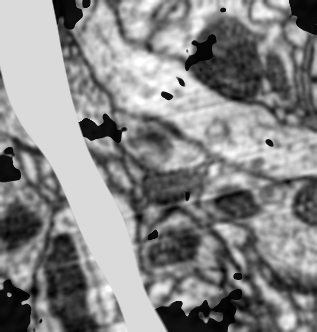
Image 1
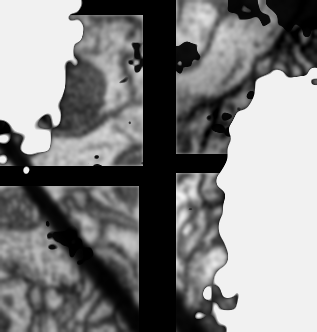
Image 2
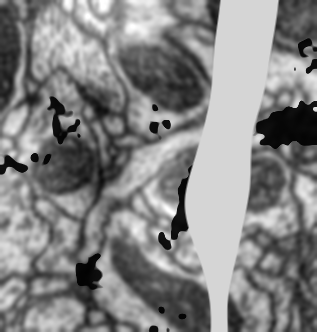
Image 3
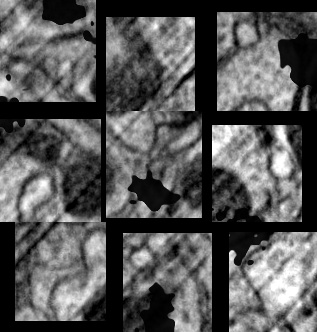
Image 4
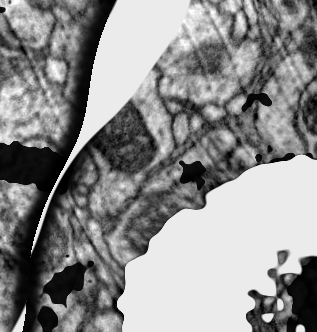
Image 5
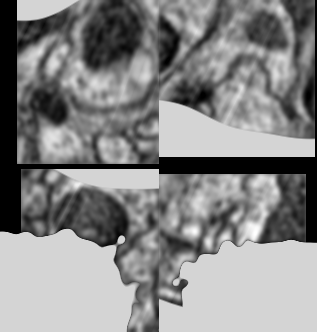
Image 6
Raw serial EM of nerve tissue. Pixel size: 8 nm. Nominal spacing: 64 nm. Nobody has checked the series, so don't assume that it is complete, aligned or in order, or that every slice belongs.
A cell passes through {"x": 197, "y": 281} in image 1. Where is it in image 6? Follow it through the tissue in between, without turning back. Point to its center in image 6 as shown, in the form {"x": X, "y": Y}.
{"x": 114, "y": 152}

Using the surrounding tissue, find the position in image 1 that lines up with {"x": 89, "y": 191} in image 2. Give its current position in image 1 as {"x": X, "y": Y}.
{"x": 206, "y": 151}

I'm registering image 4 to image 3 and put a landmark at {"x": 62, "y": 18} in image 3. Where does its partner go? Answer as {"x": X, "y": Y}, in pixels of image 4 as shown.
{"x": 253, "y": 50}

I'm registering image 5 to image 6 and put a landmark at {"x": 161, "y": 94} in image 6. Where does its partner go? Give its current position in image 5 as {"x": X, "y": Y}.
{"x": 94, "y": 175}

